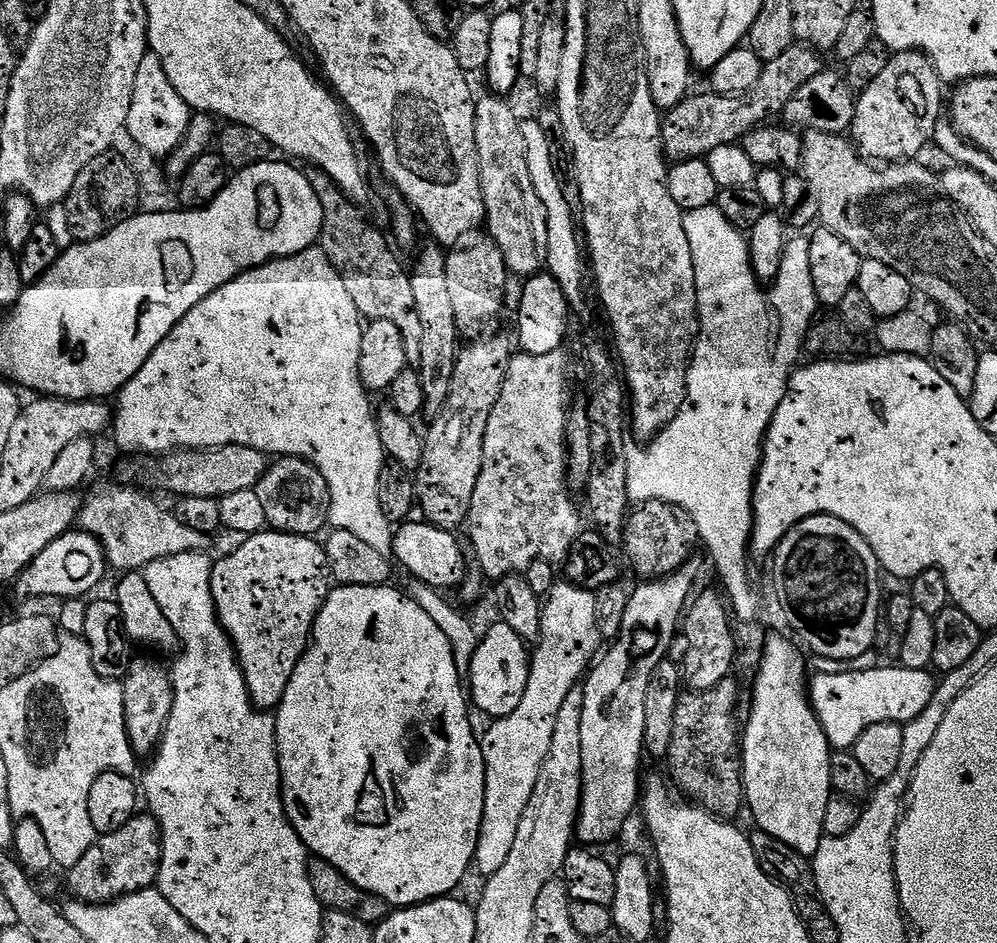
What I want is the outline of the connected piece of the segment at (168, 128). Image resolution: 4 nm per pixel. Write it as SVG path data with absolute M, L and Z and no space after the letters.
M149 50L142 58L142 66L138 66L138 74L134 78L134 94L130 102L126 136L146 155L167 158L182 142L193 115L182 94L178 94L178 90L170 86L170 78L166 78L166 70L162 70L158 54Z

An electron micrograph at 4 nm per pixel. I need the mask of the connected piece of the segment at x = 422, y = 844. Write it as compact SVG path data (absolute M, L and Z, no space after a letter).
M341 584L329 591L326 602L321 606L320 612L312 624L308 649L305 650L304 657L300 659L298 666L294 666L290 686L286 686L286 694L282 694L282 702L279 708L275 709L274 715L276 717L276 753L280 759L280 797L284 799L284 809L288 815L288 821L294 826L298 838L302 838L302 842L308 847L308 851L313 857L330 862L330 866L334 866L342 874L346 874L346 878L350 878L350 882L354 882L354 886L358 886L370 894L378 894L389 906L398 909L408 908L411 904L425 904L427 900L438 900L441 896L455 893L455 888L463 882L468 868L470 872L476 858L478 834L482 826L482 810L486 802L486 766L482 758L478 732L476 736L475 730L472 729L472 720L468 717L470 700L466 695L465 685L462 683L462 673L454 662L454 650L450 646L450 638L446 638L446 634L442 634L442 630L438 630L434 618L430 618L430 614L426 614L426 610L422 610L422 606L418 606L418 602L412 599L407 591L399 592L398 589L392 587L382 584L378 586L346 586Z

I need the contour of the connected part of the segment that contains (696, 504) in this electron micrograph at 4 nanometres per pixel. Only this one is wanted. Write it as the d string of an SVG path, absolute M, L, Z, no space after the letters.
M713 206L710 208L703 208L702 210L690 210L689 212L684 213L684 229L686 230L686 239L690 242L690 254L692 255L692 261L694 262L694 278L696 279L696 293L698 294L698 314L700 315L700 334L696 338L695 345L692 350L692 358L688 365L688 393L686 394L686 398L684 399L684 405L680 410L678 410L678 414L670 421L666 427L661 430L661 432L652 437L651 440L647 441L643 446L644 448L636 448L636 446L629 447L628 450L628 469L626 470L626 478L628 479L628 498L629 501L633 505L639 506L645 504L646 502L650 502L651 500L661 500L662 502L670 502L674 506L682 506L682 510L686 510L686 514L690 514L690 518L694 518L694 526L698 530L698 534L700 535L699 543L701 545L704 544L708 547L708 552L712 555L712 560L716 563L716 572L720 575L720 580L724 583L723 591L726 593L726 599L730 605L730 612L733 617L741 625L748 626L753 622L752 620L756 620L760 616L760 596L756 593L756 588L752 585L752 572L748 569L748 556L750 557L750 545L752 542L752 492L756 489L756 478L760 471L760 457L764 454L764 435L768 432L768 427L770 426L770 422L774 418L774 414L778 410L778 406L782 402L782 398L785 393L788 392L788 379L792 376L794 369L797 367L798 361L796 359L799 358L800 352L802 356L802 349L804 348L804 336L808 332L808 327L811 326L814 317L817 315L816 308L818 309L818 301L816 295L814 294L814 282L810 278L810 239L807 235L804 234L796 234L796 237L789 239L787 243L784 245L784 254L781 258L780 262L780 272L777 273L776 279L774 283L771 285L772 293L767 296L766 293L763 292L761 281L757 280L756 275L752 272L752 259L750 258L750 254L748 253L748 242L745 236L745 233L741 231L741 229L736 228L730 222L726 222L726 218L722 218L722 214L719 210Z

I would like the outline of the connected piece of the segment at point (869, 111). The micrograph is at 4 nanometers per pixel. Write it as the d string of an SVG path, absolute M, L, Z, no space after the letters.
M897 52L886 62L886 70L882 70L882 74L878 74L878 78L874 78L874 82L870 82L870 86L866 86L866 90L859 93L856 101L856 113L852 119L852 126L850 129L850 139L856 145L861 156L867 158L872 162L912 162L917 159L916 156L924 147L929 147L932 144L932 135L934 134L934 126L942 119L942 112L940 112L940 88L942 89L942 81L936 72L932 61L924 55L923 52Z

